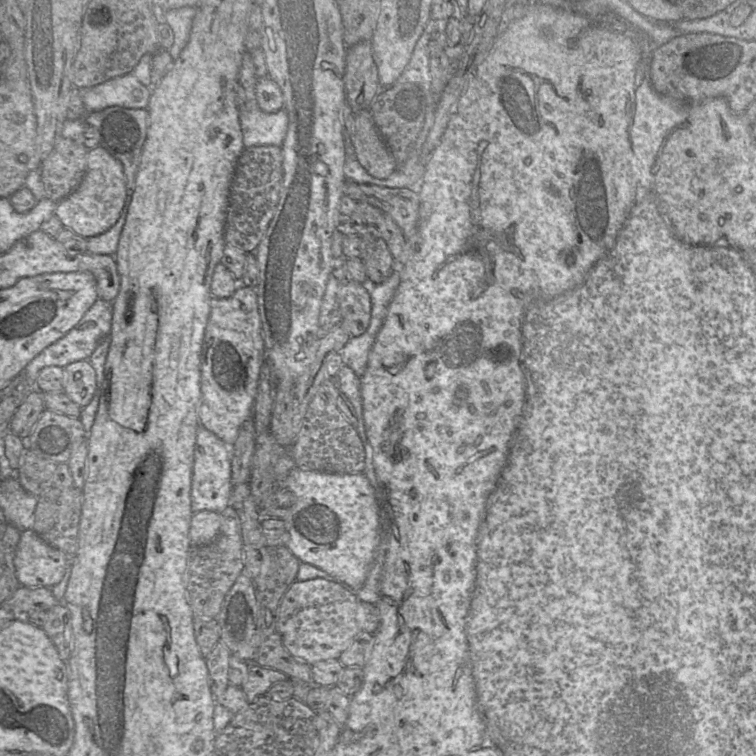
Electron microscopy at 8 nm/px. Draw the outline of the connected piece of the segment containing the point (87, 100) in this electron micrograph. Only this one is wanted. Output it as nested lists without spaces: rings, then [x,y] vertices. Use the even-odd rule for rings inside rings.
[[[133,72],[80,89],[87,113],[98,112],[112,106],[147,109],[152,90],[150,86],[143,85]]]

